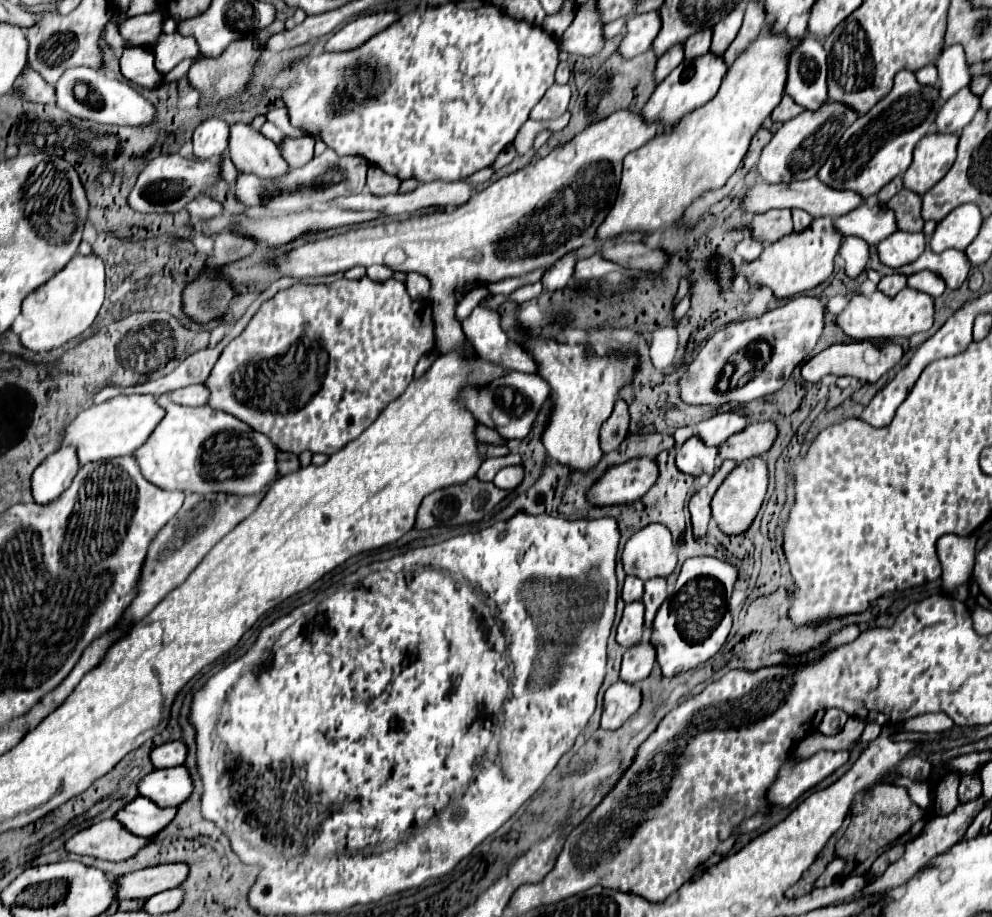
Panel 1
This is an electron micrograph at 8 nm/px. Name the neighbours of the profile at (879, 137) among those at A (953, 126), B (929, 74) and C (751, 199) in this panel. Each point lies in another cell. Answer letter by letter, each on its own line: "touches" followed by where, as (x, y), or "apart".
A: touches (936, 116)
B: touches (923, 85)
C: touches (839, 190)

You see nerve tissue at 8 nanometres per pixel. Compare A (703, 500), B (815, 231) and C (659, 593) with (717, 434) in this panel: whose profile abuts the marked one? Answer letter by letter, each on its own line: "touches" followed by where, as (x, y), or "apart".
A: apart
B: apart
C: apart

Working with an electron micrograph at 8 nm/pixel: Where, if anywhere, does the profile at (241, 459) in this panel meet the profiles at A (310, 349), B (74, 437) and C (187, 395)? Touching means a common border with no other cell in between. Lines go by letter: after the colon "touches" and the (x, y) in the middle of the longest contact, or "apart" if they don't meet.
A: touches (245, 424)
B: touches (155, 427)
C: touches (182, 404)

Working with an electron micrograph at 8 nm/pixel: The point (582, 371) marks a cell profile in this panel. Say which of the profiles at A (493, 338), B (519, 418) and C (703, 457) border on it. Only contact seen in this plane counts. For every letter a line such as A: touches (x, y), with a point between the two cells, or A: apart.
A: touches (533, 358)
B: touches (547, 382)
C: apart

